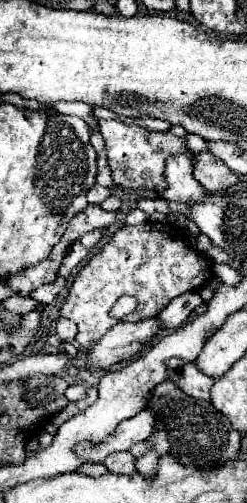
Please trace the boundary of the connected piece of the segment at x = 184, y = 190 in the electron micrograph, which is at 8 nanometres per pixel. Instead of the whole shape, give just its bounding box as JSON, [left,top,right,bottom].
[164,154,204,202]

